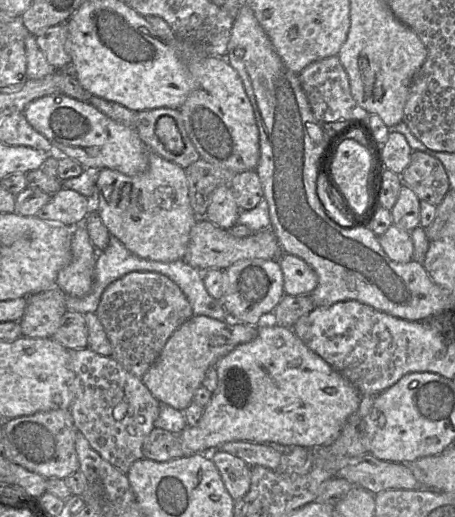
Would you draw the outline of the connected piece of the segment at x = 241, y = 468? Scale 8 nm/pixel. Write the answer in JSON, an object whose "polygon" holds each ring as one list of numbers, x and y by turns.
{"polygon":[[220,450,210,452,210,459,232,499,237,501,244,497,250,489,251,468,240,458]]}

